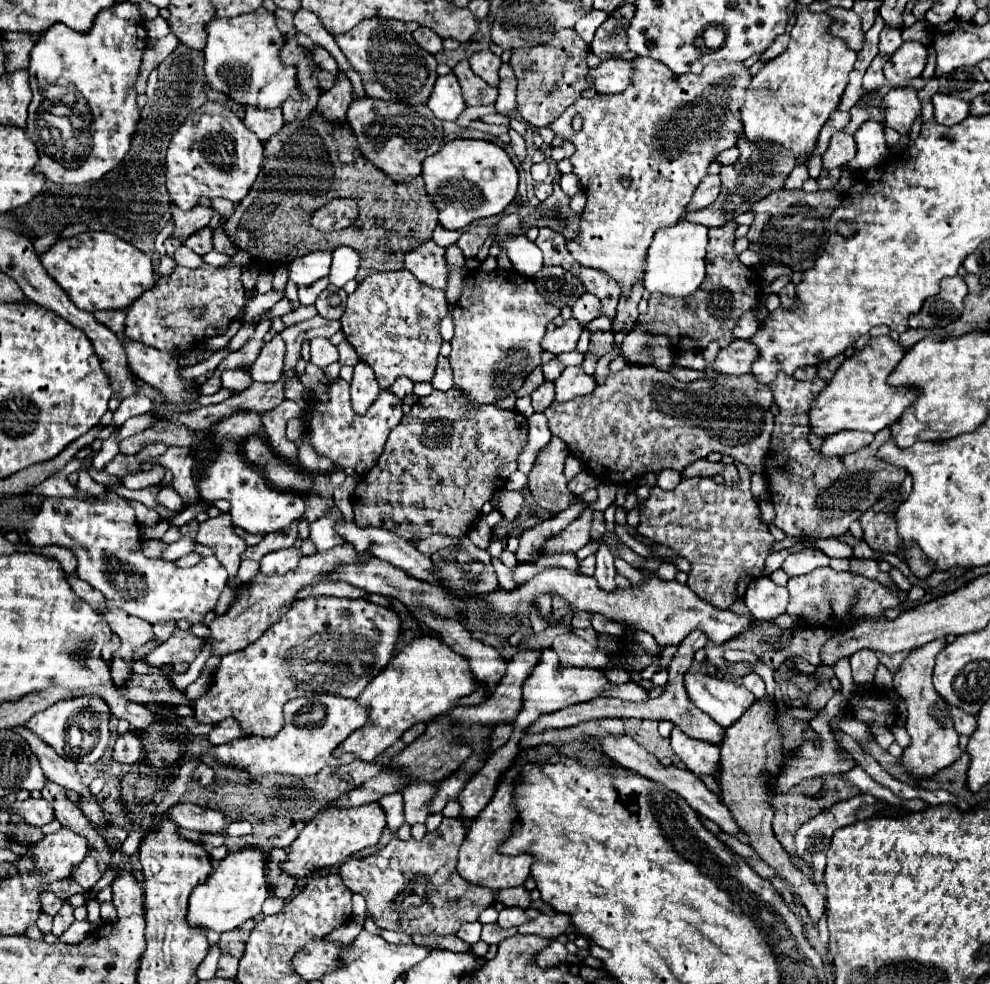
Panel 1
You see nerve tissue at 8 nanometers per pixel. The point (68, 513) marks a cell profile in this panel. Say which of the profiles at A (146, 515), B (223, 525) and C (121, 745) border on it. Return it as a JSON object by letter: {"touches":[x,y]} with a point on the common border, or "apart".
{"A":{"touches":[134,513]},"B":{"touches":[221,564]},"C":"apart"}

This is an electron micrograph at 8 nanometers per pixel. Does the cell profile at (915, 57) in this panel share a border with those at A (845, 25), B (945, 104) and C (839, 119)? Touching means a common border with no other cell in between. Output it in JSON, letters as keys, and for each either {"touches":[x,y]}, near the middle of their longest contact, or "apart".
{"A":"apart","B":"apart","C":"apart"}

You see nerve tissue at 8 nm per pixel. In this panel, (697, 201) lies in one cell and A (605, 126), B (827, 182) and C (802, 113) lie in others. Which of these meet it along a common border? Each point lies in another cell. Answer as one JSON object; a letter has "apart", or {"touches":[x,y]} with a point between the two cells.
{"A":{"touches":[694,192]},"B":"apart","C":"apart"}

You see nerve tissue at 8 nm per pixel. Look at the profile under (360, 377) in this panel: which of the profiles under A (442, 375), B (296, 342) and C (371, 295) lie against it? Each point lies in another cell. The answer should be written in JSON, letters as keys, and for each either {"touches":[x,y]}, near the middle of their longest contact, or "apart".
{"A":"apart","B":"apart","C":{"touches":[373,372]}}

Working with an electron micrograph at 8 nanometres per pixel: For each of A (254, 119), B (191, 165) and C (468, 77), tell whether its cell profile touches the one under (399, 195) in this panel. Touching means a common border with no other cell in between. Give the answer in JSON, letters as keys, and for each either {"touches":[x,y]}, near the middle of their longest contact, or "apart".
{"A":{"touches":[276,134]},"B":{"touches":[256,178]},"C":"apart"}

